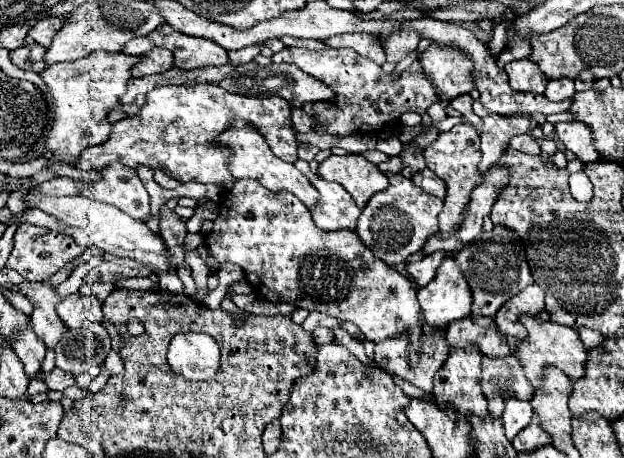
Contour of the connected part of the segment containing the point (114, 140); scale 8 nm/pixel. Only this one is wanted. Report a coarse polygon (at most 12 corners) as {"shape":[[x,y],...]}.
{"shape":[[161,85],[77,169],[147,165],[187,183],[235,179],[215,137],[245,119],[297,161],[285,99]]}

